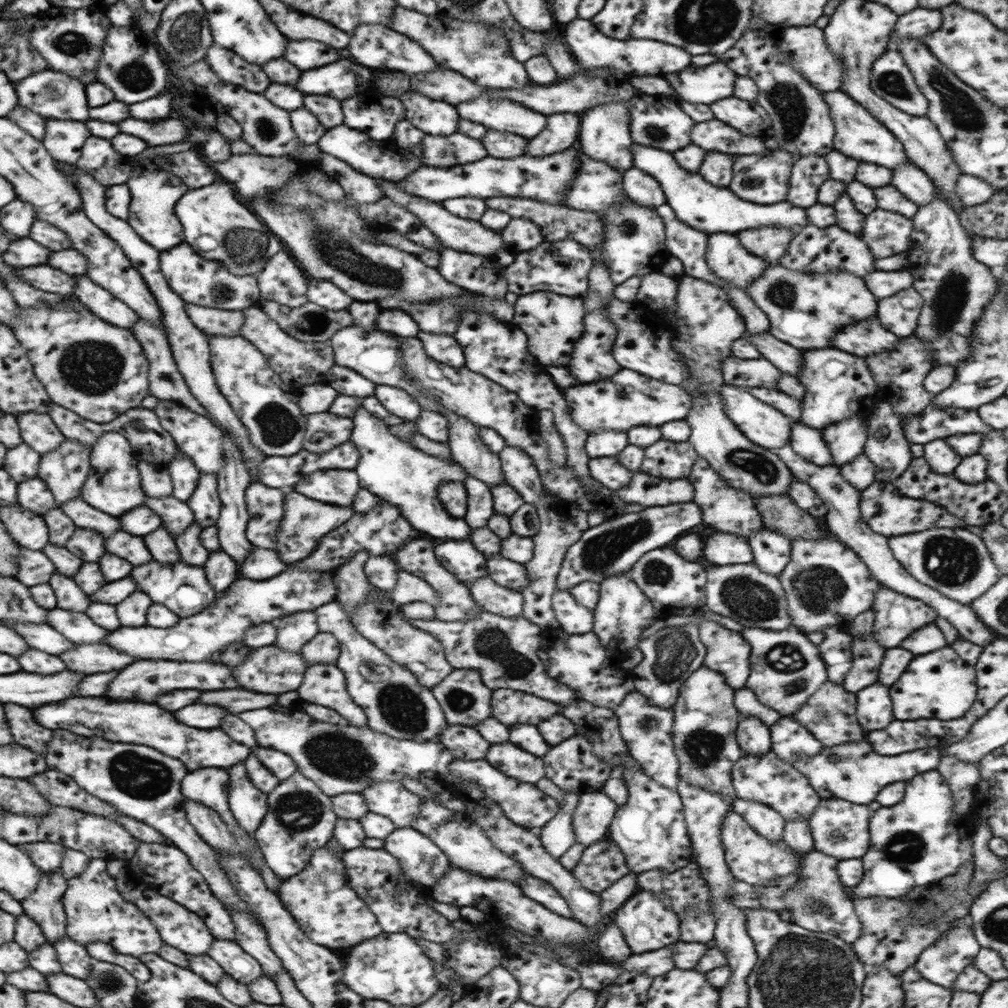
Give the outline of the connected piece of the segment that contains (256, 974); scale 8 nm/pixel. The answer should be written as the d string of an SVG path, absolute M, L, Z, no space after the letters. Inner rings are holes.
M215 938L207 955L222 966L233 980L246 986L263 975L260 963L234 941Z

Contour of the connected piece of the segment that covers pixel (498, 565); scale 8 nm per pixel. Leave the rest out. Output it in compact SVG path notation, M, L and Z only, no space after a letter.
M501 555L486 562L487 576L498 586L521 593L528 585L527 571L524 565L506 559Z

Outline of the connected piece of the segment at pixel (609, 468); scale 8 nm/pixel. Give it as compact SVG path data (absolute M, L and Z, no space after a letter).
M606 457L591 458L589 460L589 471L594 481L606 486L606 488L612 488L612 490L626 486L634 474L628 468L624 468L622 464L618 464L616 458Z

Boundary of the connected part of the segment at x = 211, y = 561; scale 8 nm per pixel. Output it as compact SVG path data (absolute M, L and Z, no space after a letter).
M221 549L209 552L210 556L204 564L208 582L217 593L222 593L239 578L236 572L236 562Z

